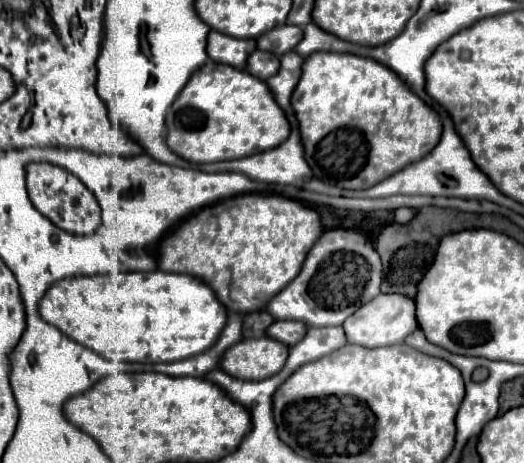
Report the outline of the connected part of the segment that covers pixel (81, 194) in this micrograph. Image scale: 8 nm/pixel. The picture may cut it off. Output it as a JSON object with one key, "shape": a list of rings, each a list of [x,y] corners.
{"shape":[[[29,163],[27,169],[27,191],[35,209],[49,217],[59,229],[69,233],[93,233],[101,225],[101,207],[95,195],[67,169],[51,163]]]}

